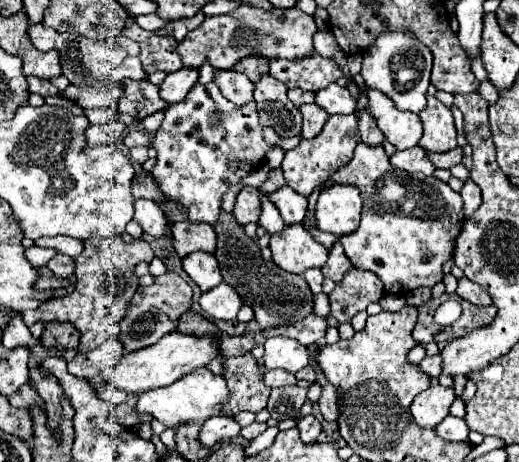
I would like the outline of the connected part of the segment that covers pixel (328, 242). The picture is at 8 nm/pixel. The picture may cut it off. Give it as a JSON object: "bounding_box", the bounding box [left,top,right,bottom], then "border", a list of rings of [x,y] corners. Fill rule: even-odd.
{"bounding_box":[304,218,338,250],"border":[[[308,218],[304,220],[304,226],[306,226],[306,228],[312,232],[312,236],[316,236],[316,240],[318,240],[320,244],[324,244],[328,250],[330,250],[330,248],[334,246],[334,242],[338,240],[338,238],[336,238],[334,234],[330,234],[330,232],[318,232],[318,230],[312,226],[312,222],[310,222]]]}

